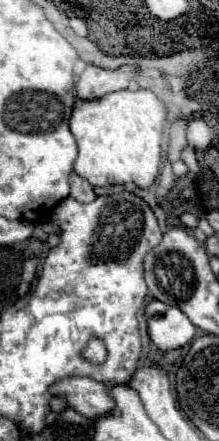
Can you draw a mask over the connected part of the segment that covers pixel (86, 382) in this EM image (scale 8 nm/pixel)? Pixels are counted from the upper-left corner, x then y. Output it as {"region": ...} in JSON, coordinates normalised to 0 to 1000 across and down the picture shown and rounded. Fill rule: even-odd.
{"region":[[[402,855],[283,859],[274,868],[237,873],[228,887],[237,896],[292,900],[320,914],[320,923],[338,923],[356,937],[420,955],[502,941],[521,927],[521,905],[502,900],[493,878]]]}

